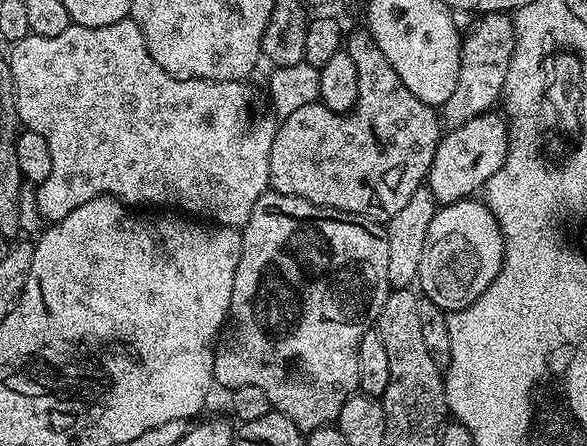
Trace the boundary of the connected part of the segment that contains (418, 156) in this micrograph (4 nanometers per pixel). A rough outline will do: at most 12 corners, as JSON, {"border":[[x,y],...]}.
{"border":[[367,27],[348,112],[281,119],[271,191],[386,222],[442,135]]}

